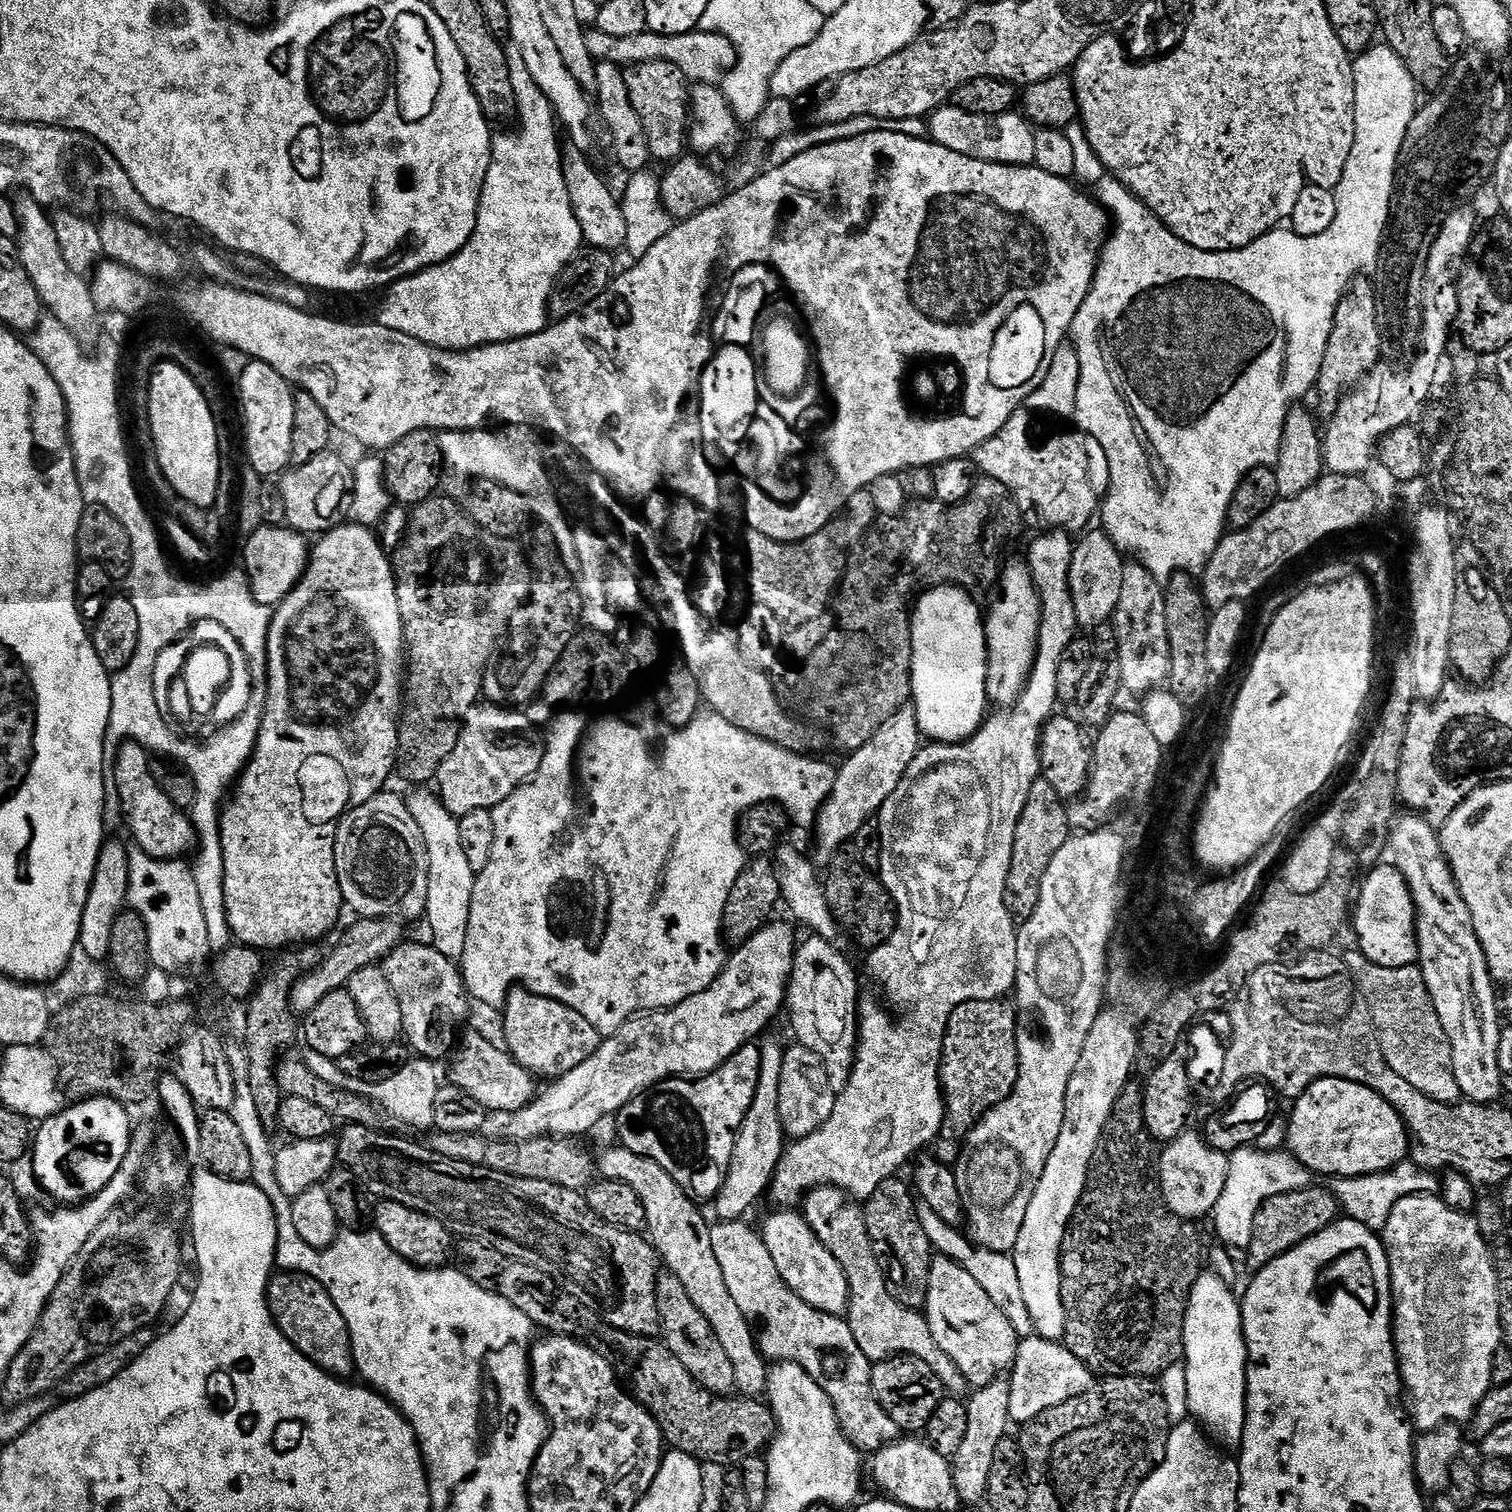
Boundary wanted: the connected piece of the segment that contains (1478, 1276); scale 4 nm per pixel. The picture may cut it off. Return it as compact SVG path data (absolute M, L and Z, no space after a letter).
M1419 1192L1413 1196L1402 1198L1390 1210L1390 1218L1382 1230L1384 1249L1390 1262L1390 1274L1392 1275L1392 1294L1394 1297L1394 1339L1396 1342L1396 1358L1400 1361L1400 1378L1403 1391L1408 1391L1406 1404L1410 1409L1410 1420L1415 1431L1420 1434L1432 1434L1443 1424L1467 1425L1474 1410L1486 1398L1486 1394L1493 1388L1492 1367L1494 1366L1494 1354L1502 1346L1502 1329L1500 1315L1498 1314L1498 1278L1494 1274L1494 1262L1490 1258L1488 1244L1482 1238L1482 1230L1478 1230L1478 1222L1475 1215L1459 1212L1448 1205L1443 1198L1436 1194Z

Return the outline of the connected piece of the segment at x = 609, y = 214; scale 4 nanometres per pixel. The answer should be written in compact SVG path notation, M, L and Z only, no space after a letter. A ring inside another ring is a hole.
M571 146L565 147L562 152L564 162L564 177L566 190L570 194L570 206L574 206L574 218L578 218L578 226L582 226L584 244L597 252L615 253L625 247L626 219L623 218L621 201L617 193L608 189L608 184L592 169L585 153Z

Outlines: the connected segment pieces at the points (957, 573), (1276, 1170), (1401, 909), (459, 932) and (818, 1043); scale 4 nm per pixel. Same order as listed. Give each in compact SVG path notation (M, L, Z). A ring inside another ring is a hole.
M981 475L977 479L974 490L970 490L970 498L966 498L966 502L943 504L941 500L935 498L917 500L909 503L897 516L885 516L877 519L876 523L868 529L867 536L859 545L858 551L860 553L849 559L844 569L844 579L841 580L840 587L835 593L830 610L825 612L819 620L806 622L805 625L793 628L787 633L786 656L787 659L788 656L792 659L792 669L784 676L784 688L782 684L782 696L787 707L797 717L805 716L805 718L800 718L805 721L813 720L813 722L808 721L813 725L821 724L821 726L816 726L823 729L825 733L828 731L836 739L837 746L845 748L845 753L851 754L857 752L862 746L866 746L866 742L870 742L870 738L874 738L874 734L878 734L878 730L882 730L882 726L886 726L886 722L890 722L890 718L894 718L894 714L898 714L900 709L909 703L912 695L912 613L917 599L929 588L942 588L945 586L962 588L969 594L988 592L991 588L993 591L997 587L1002 571L1000 555L1003 554L1004 547L1011 542L1012 536L1019 534L1020 528L1022 529L1022 517L1020 508L1016 505L1016 499L1012 497L1010 490L1006 490L1006 486L1002 486L1002 482L985 475Z
M1255 1146L1236 1149L1228 1156L1226 1186L1222 1186L1222 1198L1218 1198L1216 1209L1210 1214L1210 1220L1216 1223L1216 1236L1229 1249L1246 1250L1250 1246L1250 1234L1254 1230L1254 1214L1270 1198L1294 1190L1302 1190L1313 1183L1313 1173L1308 1171L1291 1152L1281 1150L1263 1152Z
M1381 862L1376 865L1375 868L1371 869L1367 873L1368 877L1363 877L1362 883L1358 888L1358 899L1354 904L1354 924L1356 920L1356 940L1358 943L1358 949L1361 954L1365 955L1366 958L1371 960L1374 963L1377 963L1378 966L1384 967L1410 967L1415 965L1417 961L1420 959L1420 950L1418 948L1418 942L1416 941L1416 903L1414 902L1414 898L1412 897L1412 891L1410 890L1410 886L1406 882L1406 878L1400 873L1399 868L1396 867L1395 863L1392 862Z
M420 786L411 789L405 795L407 809L423 832L423 838L429 845L427 856L427 910L425 922L430 928L430 942L440 954L450 958L453 963L459 963L465 954L466 932L469 930L470 901L473 898L474 873L463 853L462 841L459 840L459 819L452 817L441 802L439 795L429 787Z
M809 935L808 941L801 943L792 959L792 978L788 982L786 997L786 1016L792 1019L792 1032L795 1039L806 1050L814 1050L818 1058L826 1066L826 1074L830 1078L830 1086L836 1093L841 1092L852 1073L856 1062L856 1042L858 1039L858 1005L862 999L861 993L856 993L856 972L852 964L839 952L835 943L822 939L821 936Z

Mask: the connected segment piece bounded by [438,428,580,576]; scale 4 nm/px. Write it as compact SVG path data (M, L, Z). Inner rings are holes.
M488 428L462 432L443 431L438 439L445 471L454 473L458 478L466 478L468 482L479 480L498 482L529 500L540 499L537 503L536 501L533 503L533 517L535 519L537 517L544 524L542 526L554 537L560 560L568 572L573 576L579 575L580 568L574 545L573 527L568 524L561 506L554 498L556 496L550 493L551 485L543 462L539 457L535 455L533 457L520 441L506 432L509 431L496 431Z

